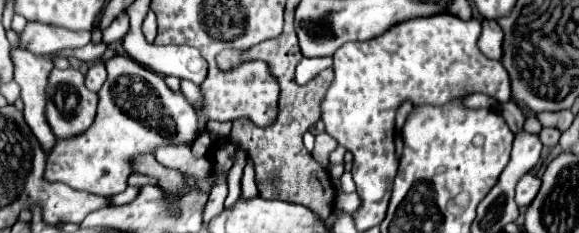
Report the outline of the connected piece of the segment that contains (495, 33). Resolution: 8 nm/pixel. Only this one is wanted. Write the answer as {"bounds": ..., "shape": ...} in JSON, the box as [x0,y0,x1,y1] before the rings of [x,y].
{"bounds":[477,19,503,59],"shape":[[[483,19],[481,25],[483,25],[483,31],[477,41],[479,51],[489,59],[501,59],[501,45],[503,45],[501,27],[497,25],[497,21],[489,21],[489,19]]]}

